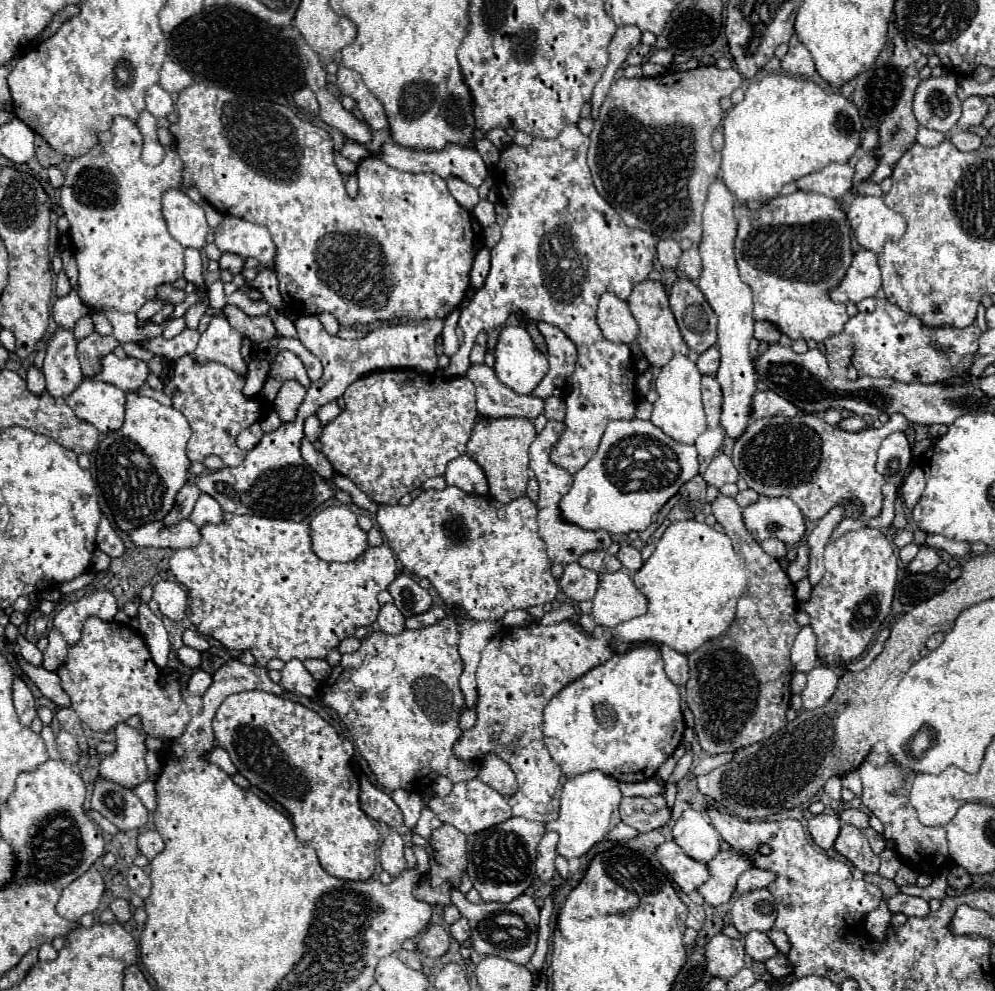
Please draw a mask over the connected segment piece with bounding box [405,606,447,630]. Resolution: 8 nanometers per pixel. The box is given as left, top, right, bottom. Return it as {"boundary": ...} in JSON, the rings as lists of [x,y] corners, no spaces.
{"boundary":[[[431,606],[427,612],[423,614],[417,614],[417,616],[409,616],[405,620],[405,626],[409,630],[413,628],[425,628],[425,626],[431,626],[431,624],[437,624],[439,620],[443,620],[447,616],[447,612],[441,608],[441,606]]]}

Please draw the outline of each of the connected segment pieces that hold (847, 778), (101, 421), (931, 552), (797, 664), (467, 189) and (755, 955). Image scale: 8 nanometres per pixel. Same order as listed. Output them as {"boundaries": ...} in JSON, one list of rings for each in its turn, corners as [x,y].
{"boundaries":[[[[849,772],[849,774],[845,774],[841,780],[843,780],[843,788],[851,790],[855,796],[861,794],[861,778],[859,778],[857,772]]],[[[85,378],[67,398],[67,404],[79,420],[95,426],[103,434],[119,430],[125,420],[125,392],[107,382]]],[[[921,546],[919,552],[917,552],[917,556],[909,562],[907,572],[911,572],[911,574],[919,574],[919,572],[921,572],[921,574],[929,574],[929,572],[933,572],[933,570],[937,568],[939,562],[941,562],[941,560],[939,560],[935,548]]],[[[803,626],[801,632],[795,638],[795,644],[791,648],[791,662],[795,672],[811,672],[819,660],[817,660],[817,652],[815,652],[815,634],[809,626]]],[[[449,178],[445,180],[447,182],[447,188],[451,192],[451,196],[465,208],[465,210],[473,210],[475,204],[479,202],[479,192],[475,186],[471,184],[465,184],[461,178]]],[[[759,930],[745,934],[743,944],[745,944],[745,954],[751,956],[755,962],[767,962],[771,956],[777,954],[777,948],[767,938],[767,934],[759,932]]]]}

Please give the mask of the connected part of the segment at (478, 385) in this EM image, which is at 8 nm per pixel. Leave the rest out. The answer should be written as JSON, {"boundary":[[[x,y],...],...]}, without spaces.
{"boundary":[[[471,364],[465,378],[475,384],[477,410],[485,418],[511,418],[523,416],[527,420],[543,414],[543,400],[535,396],[523,396],[499,382],[493,368],[485,364]]]}

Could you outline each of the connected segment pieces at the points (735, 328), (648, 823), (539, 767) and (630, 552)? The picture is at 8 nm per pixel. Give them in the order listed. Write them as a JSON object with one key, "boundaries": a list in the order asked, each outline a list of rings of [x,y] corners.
{"boundaries":[[[[717,178],[709,186],[705,210],[703,210],[703,238],[699,242],[699,254],[703,260],[703,270],[697,280],[697,286],[701,288],[705,300],[715,310],[719,324],[719,354],[721,364],[717,370],[717,382],[723,390],[723,414],[721,414],[721,426],[727,436],[737,438],[745,430],[749,422],[751,412],[751,396],[757,390],[755,386],[755,368],[753,358],[749,356],[749,342],[753,338],[753,300],[749,286],[741,282],[737,274],[737,264],[733,256],[733,242],[737,234],[737,220],[733,216],[733,204],[735,194],[723,184],[721,178]]],[[[661,794],[649,796],[649,798],[643,798],[643,796],[623,798],[621,800],[621,820],[625,824],[633,826],[637,832],[651,832],[651,830],[657,830],[657,828],[665,826],[671,820],[671,808],[667,806],[667,802],[665,802],[665,798]]],[[[571,620],[553,626],[531,622],[521,628],[501,628],[481,654],[477,668],[477,722],[453,746],[455,758],[481,762],[485,756],[495,754],[509,764],[517,776],[519,790],[531,802],[549,804],[561,780],[561,766],[549,756],[543,742],[543,708],[567,684],[617,654],[611,646],[613,642],[609,628],[597,626],[591,634],[585,634]]],[[[621,546],[621,550],[617,552],[617,558],[619,558],[619,562],[621,562],[627,570],[633,570],[633,572],[643,566],[643,560],[641,560],[639,550],[635,550],[635,548],[631,548],[631,546]]]]}

